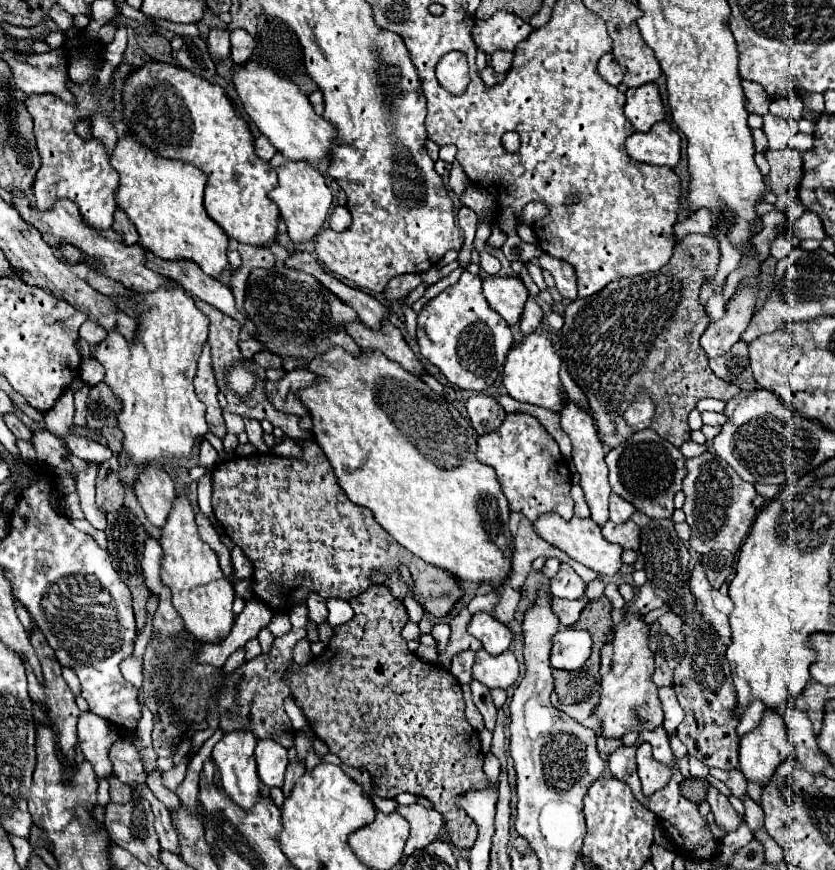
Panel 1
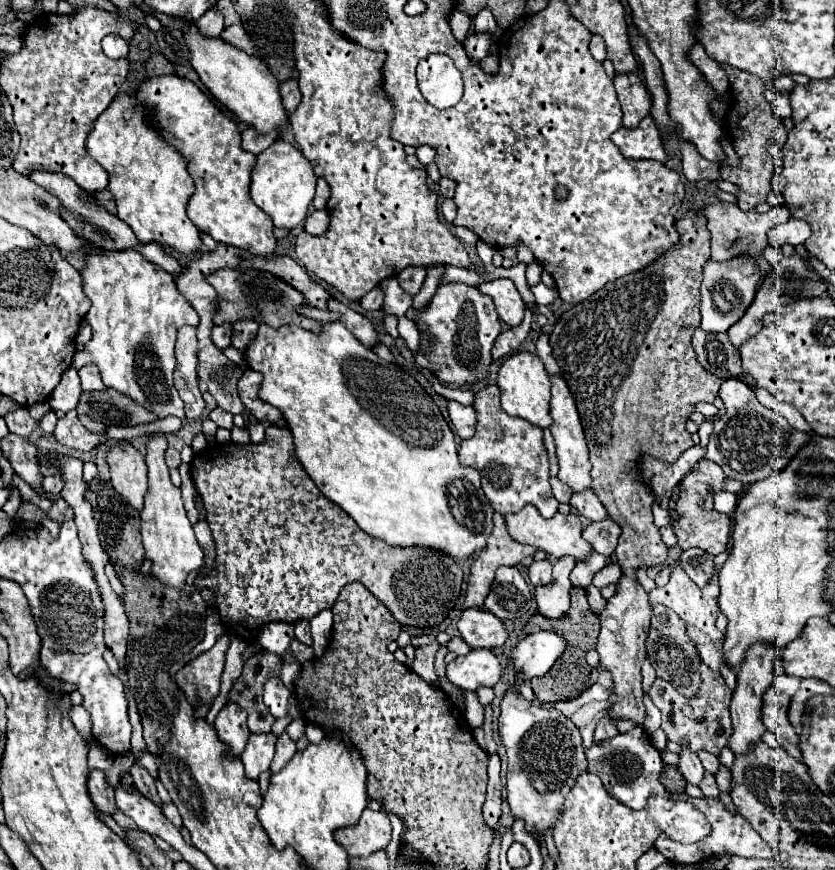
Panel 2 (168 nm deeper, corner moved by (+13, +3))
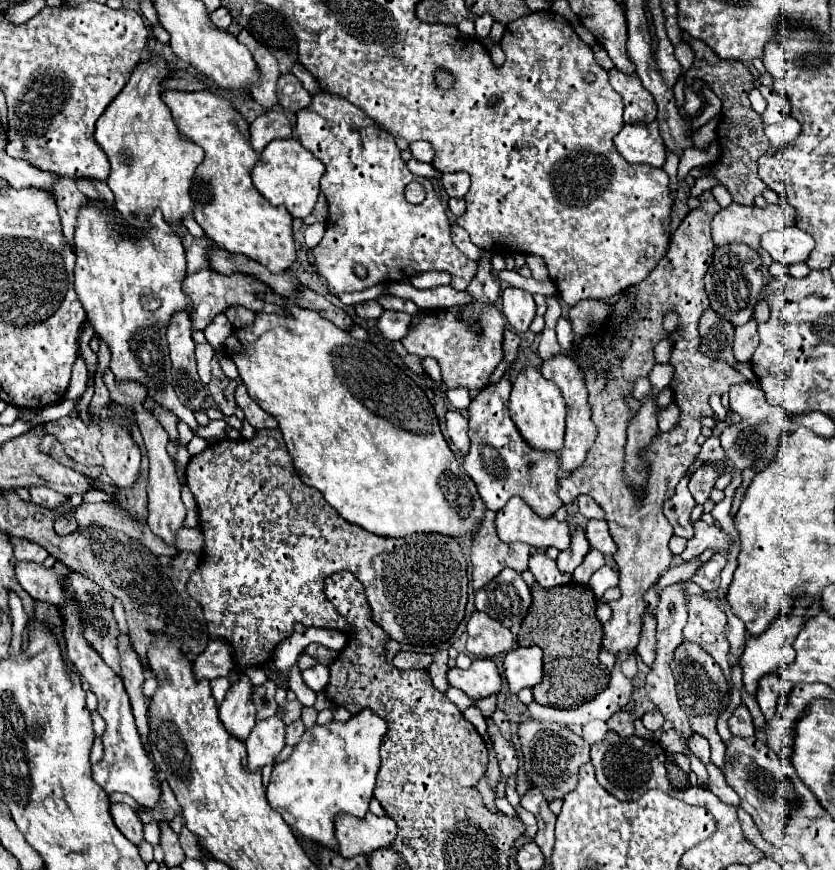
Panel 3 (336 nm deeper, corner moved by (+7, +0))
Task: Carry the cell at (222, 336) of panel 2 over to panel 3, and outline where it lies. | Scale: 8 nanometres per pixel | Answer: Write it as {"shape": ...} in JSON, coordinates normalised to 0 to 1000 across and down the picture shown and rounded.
{"shape":[[[261,362],[259,369],[254,369],[254,376],[244,378],[244,385],[249,390],[249,394],[259,401],[259,403],[268,403],[268,394],[271,390],[278,385],[280,376],[275,374],[271,362]]]}

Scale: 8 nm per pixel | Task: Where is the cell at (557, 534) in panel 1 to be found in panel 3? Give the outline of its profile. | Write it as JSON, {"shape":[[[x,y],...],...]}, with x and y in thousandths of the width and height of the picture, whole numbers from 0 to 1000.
{"shape":[[[613,571],[599,590],[594,590],[594,610],[604,624],[630,624],[640,631],[666,629],[678,633],[683,629],[685,610],[678,599],[642,592],[623,571]]]}

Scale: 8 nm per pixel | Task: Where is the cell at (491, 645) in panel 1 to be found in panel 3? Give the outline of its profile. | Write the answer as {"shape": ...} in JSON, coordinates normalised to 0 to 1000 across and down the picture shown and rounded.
{"shape":[[[575,702],[565,705],[558,725],[560,751],[570,755],[592,755],[599,751],[608,751],[616,744],[613,725]]]}

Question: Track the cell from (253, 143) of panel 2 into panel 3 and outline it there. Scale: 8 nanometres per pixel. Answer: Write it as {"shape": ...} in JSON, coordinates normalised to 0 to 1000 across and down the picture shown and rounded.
{"shape":[[[321,128],[307,134],[307,139],[299,144],[299,164],[307,176],[314,176],[326,160],[345,157],[350,157],[350,144],[338,128]]]}

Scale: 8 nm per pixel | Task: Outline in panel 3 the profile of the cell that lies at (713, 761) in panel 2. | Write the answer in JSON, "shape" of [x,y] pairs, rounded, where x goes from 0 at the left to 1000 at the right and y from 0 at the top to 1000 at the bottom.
{"shape":[[[831,845],[831,847],[829,847],[829,866],[831,866],[843,879],[850,877],[850,856],[848,856],[848,852],[846,852],[841,845]]]}

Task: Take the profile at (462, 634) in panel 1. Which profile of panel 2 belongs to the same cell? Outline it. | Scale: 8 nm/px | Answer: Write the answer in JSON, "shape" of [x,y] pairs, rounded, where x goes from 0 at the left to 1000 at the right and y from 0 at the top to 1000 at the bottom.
{"shape":[[[546,731],[546,733],[541,733],[539,736],[539,740],[534,743],[539,749],[544,749],[544,752],[549,752],[549,754],[556,754],[556,752],[560,752],[563,749],[563,743],[551,733],[551,731]]]}

